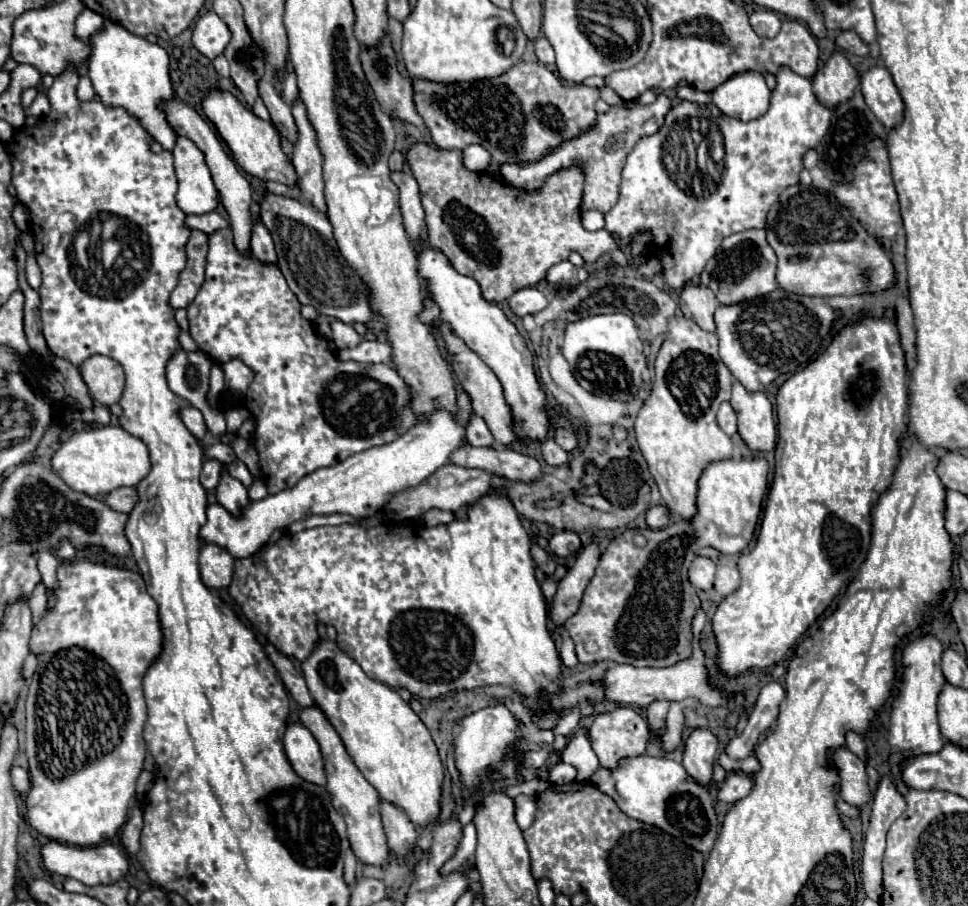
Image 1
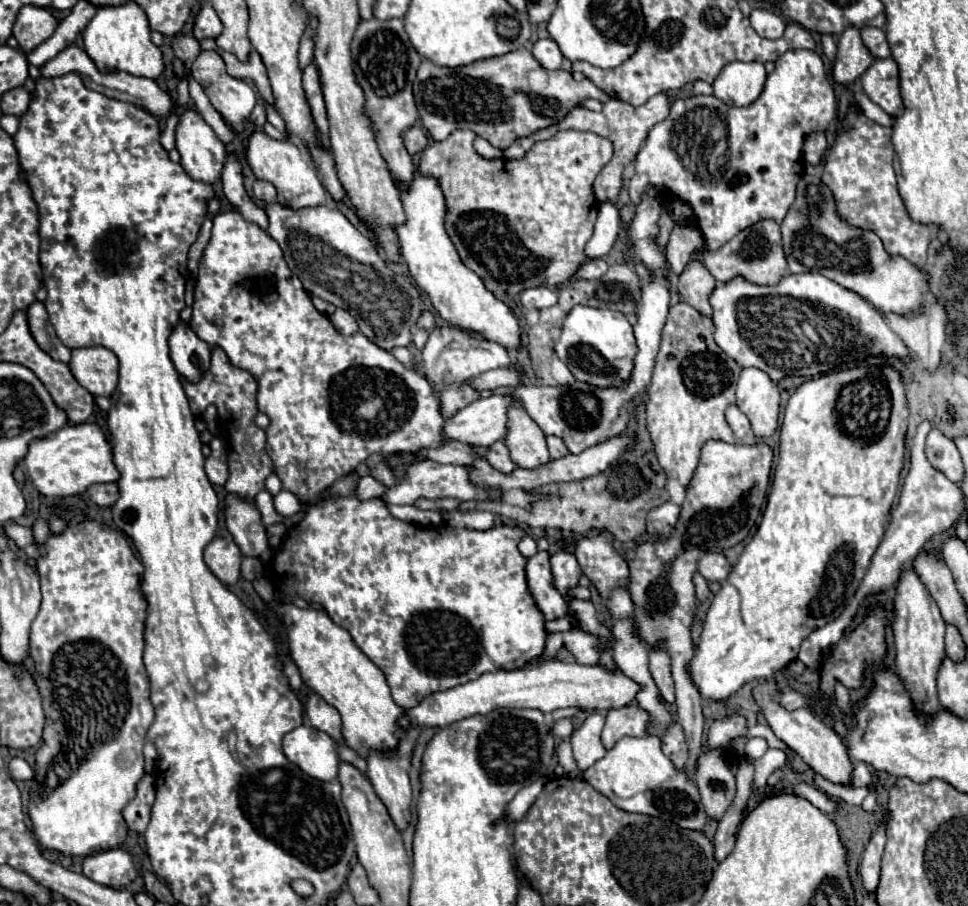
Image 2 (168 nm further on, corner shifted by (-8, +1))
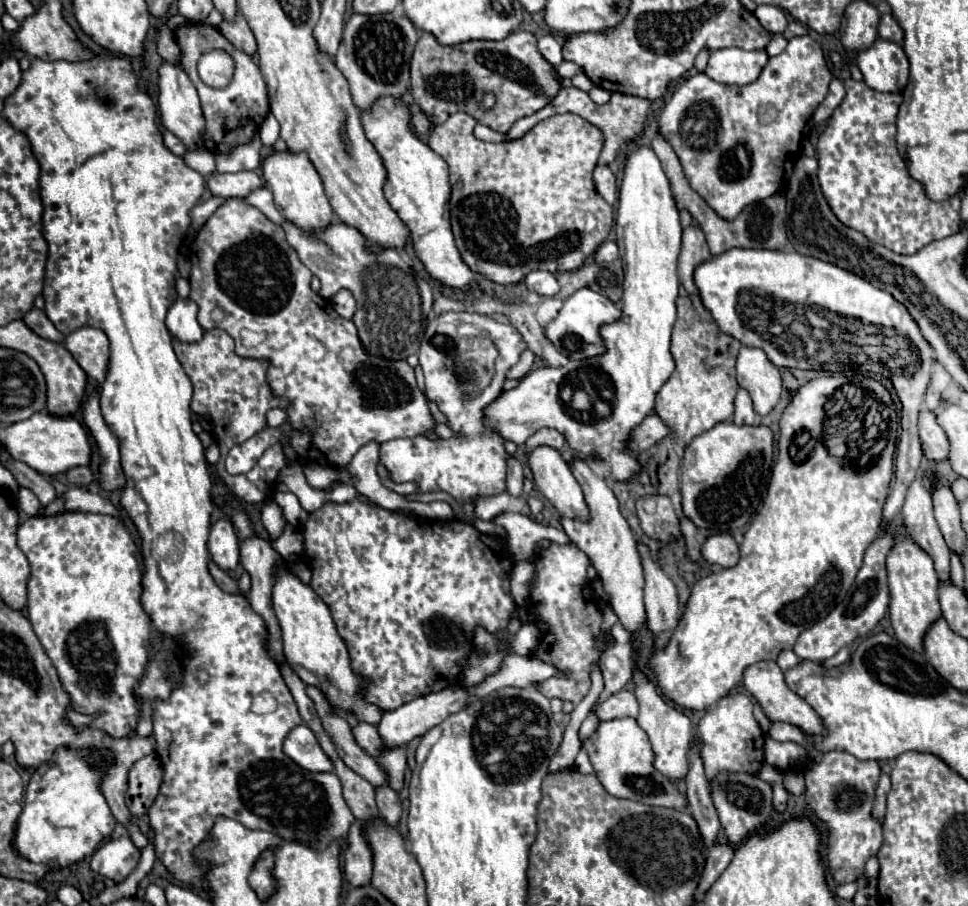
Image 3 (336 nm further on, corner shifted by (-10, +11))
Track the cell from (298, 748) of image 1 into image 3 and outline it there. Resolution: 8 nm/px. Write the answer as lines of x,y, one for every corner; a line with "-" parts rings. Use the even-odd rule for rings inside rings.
299,725
287,735
283,743
283,753
307,771
333,771
331,759
323,753
321,745
307,725

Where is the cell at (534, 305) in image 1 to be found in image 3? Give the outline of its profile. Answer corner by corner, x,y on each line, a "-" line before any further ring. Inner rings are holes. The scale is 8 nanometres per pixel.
531,271
525,277
525,283
527,283
529,291
535,291
535,293
545,295
545,297
551,297
559,291
559,283
557,283
555,275
549,271

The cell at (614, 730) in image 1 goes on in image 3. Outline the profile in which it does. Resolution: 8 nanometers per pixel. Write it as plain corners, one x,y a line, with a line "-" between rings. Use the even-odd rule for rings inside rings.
619,691
605,699
603,703
595,705
595,713
601,721
609,721
615,717
637,717
639,713
639,703
633,695
633,691

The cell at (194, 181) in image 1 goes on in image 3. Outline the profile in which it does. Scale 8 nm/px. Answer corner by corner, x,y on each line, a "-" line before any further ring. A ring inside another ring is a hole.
163,61
159,65
159,115
161,123
167,131
175,133
189,149
201,149
203,141
199,141
199,133
203,131
203,111
199,109
199,95
181,65

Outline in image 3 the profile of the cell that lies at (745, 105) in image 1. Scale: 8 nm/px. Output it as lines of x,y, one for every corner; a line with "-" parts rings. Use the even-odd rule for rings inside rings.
739,47
717,49
709,57
705,75
719,83
747,85
759,77
767,59
767,51
745,51

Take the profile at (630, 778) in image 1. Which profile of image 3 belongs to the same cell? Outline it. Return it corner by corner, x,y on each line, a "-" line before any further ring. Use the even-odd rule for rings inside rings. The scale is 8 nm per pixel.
633,717
599,721
597,731
589,739
585,739
581,747
587,751
597,779
613,797
631,799
631,801
639,801
645,805
685,809
687,799
681,797
677,785
671,785
671,781
667,781
667,777
663,777
651,765
649,737
647,733
643,733
643,729
637,725

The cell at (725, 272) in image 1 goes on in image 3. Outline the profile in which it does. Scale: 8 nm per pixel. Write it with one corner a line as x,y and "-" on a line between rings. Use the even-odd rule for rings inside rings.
657,133
651,141
651,147
653,151
657,153
661,165
663,165
663,171
667,173
669,181
671,181
671,187
675,189
675,201
679,207
685,207
691,211
693,219
699,221
705,237
707,237
707,245
709,245
709,251
711,255
715,253
723,253
723,249
731,249
731,247
745,247
745,249
779,249
787,243
787,213
785,213
785,195
783,193
775,193
763,201
757,201
753,203
751,207
745,207
733,221
727,221
727,219
721,219
709,205
707,201
689,185
685,173
683,173
683,167
681,167
681,161
677,157
677,153
673,151
673,147
665,141
665,137
661,133

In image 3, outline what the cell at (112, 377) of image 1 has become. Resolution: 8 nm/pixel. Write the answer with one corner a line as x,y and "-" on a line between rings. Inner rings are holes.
79,327
65,337
65,347
89,377
103,383
109,363
109,341
101,329

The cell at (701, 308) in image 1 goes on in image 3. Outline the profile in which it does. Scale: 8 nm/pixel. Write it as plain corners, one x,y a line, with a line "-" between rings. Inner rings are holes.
689,225
683,229
683,247
681,247
681,255
679,255
679,263
677,263
677,271
679,271
679,279
681,285
687,289
687,293
695,295
695,283
693,283
693,271
695,265
699,265
699,261
707,261
707,257
711,257
707,241
703,231
699,229
699,225

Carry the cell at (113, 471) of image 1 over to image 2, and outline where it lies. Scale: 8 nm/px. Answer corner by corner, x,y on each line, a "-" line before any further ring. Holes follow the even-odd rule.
95,423
65,425
61,431
45,439
35,439
23,459
33,485
47,497
71,497
85,493
95,483
119,481
119,471
113,463
113,443
107,433

